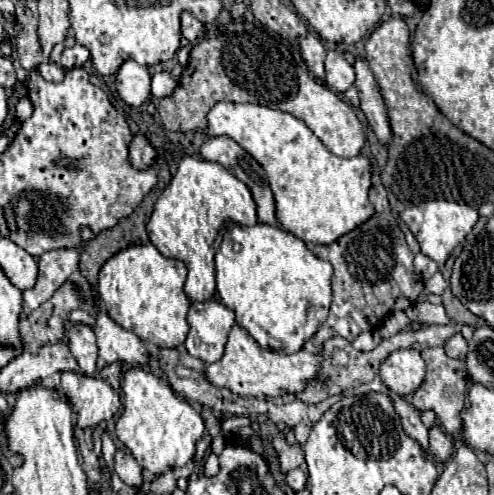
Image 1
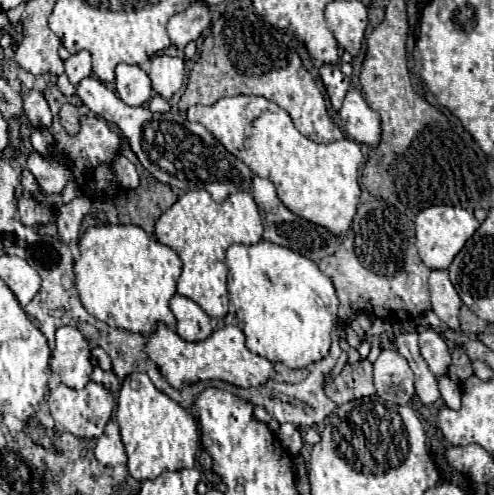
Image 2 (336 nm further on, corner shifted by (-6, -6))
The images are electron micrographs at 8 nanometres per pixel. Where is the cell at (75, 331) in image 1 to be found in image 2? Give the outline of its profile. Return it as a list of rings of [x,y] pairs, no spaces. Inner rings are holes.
[[[60,327],[56,331],[56,349],[50,359],[50,369],[60,375],[62,383],[72,389],[82,389],[92,375],[90,345],[76,327]]]

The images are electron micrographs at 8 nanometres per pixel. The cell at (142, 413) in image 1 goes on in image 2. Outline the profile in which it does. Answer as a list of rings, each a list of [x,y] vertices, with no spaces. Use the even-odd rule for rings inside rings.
[[[130,373],[120,389],[116,421],[120,425],[122,443],[128,455],[128,473],[138,479],[154,479],[164,471],[192,469],[196,463],[196,451],[200,447],[200,433],[196,419],[174,403],[168,395],[158,391],[146,373]]]

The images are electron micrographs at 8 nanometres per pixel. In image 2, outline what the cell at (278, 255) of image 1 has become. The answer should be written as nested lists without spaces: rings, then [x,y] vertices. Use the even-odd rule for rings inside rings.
[[[258,241],[254,245],[232,245],[226,251],[226,265],[228,265],[228,293],[230,303],[236,309],[238,325],[246,335],[246,347],[266,357],[272,363],[284,363],[292,369],[302,369],[310,363],[324,359],[330,351],[330,333],[338,321],[338,297],[330,277],[326,277],[318,265],[302,257],[300,253],[280,247],[270,241]]]

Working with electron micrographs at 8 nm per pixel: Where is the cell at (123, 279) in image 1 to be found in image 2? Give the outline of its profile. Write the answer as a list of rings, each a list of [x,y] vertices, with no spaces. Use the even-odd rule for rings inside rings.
[[[98,225],[90,227],[80,239],[80,259],[74,263],[76,289],[80,301],[96,319],[112,329],[148,335],[158,323],[176,325],[170,311],[170,299],[176,293],[176,281],[182,261],[174,249],[150,241],[136,225]]]

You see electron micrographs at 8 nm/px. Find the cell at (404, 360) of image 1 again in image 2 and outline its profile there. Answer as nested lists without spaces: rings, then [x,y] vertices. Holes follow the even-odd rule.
[[[396,349],[382,351],[374,361],[374,387],[378,397],[388,403],[408,405],[412,401],[414,373]]]

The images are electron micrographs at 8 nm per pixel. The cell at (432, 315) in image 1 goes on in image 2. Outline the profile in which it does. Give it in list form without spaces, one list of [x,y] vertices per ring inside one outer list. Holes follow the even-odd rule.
[[[434,269],[430,273],[428,279],[428,287],[430,287],[430,299],[432,299],[432,311],[440,317],[440,321],[456,331],[460,327],[458,323],[458,311],[460,311],[460,297],[454,289],[454,285],[448,279],[448,271],[446,269]]]

